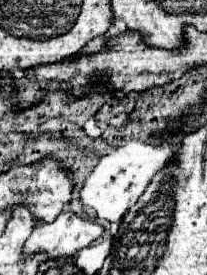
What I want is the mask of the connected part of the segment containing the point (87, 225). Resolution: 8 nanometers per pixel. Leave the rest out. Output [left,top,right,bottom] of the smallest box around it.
[23,213,103,259]

